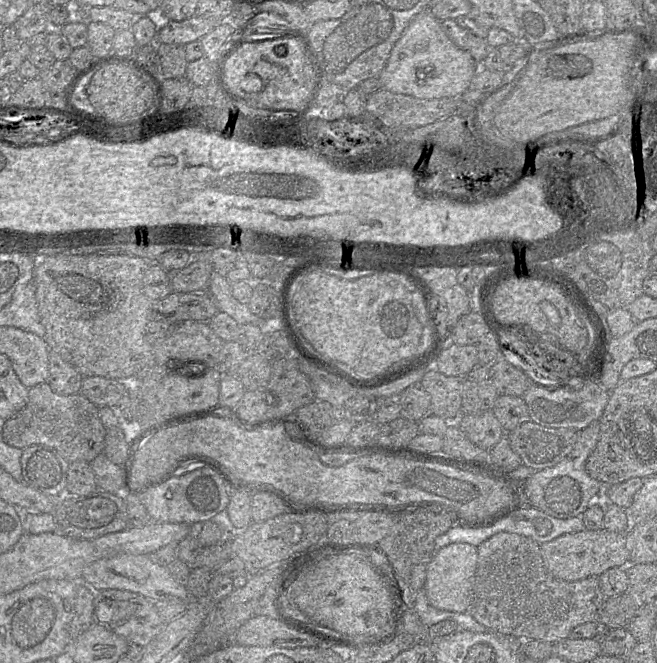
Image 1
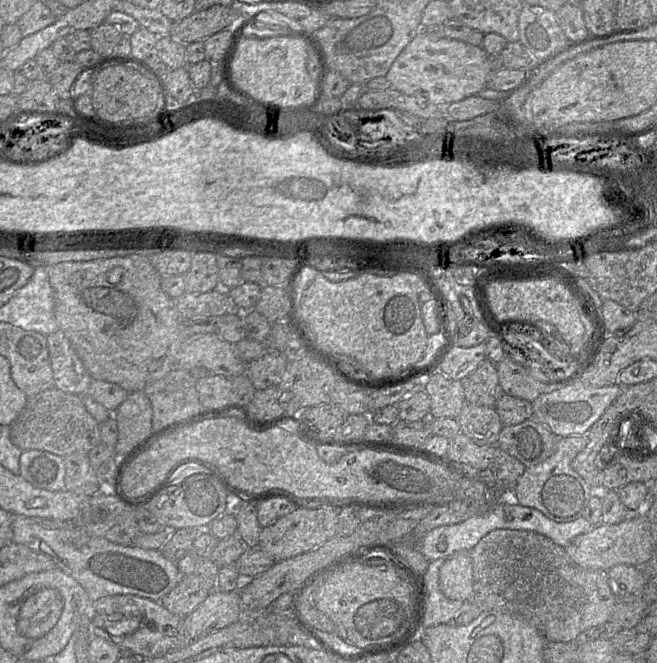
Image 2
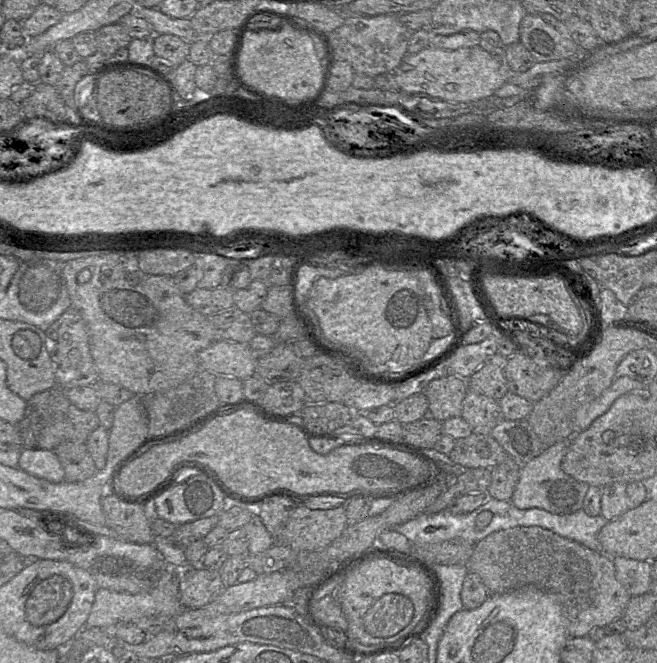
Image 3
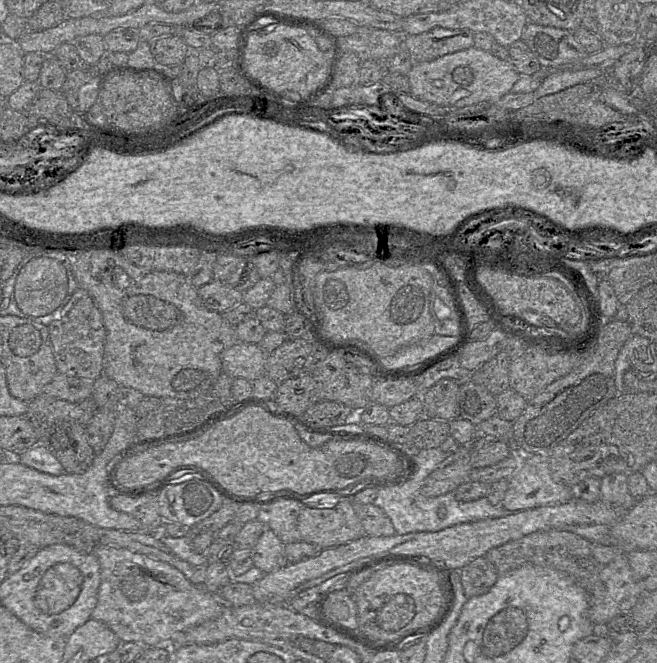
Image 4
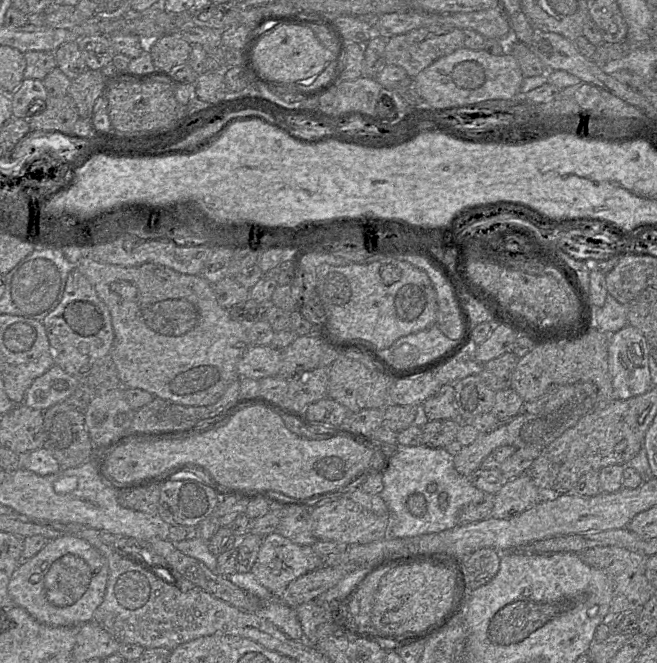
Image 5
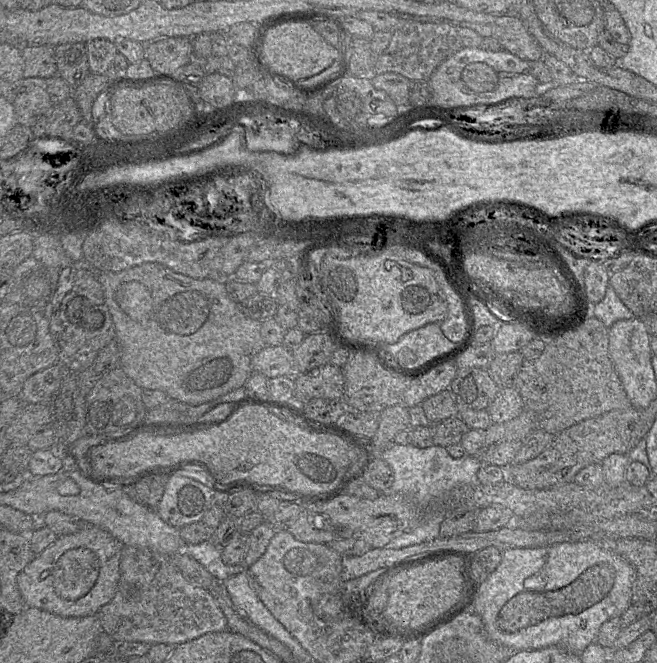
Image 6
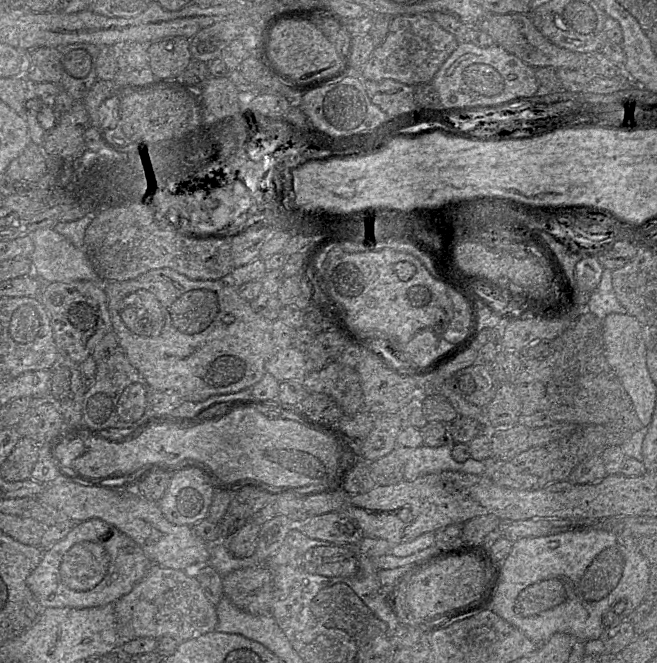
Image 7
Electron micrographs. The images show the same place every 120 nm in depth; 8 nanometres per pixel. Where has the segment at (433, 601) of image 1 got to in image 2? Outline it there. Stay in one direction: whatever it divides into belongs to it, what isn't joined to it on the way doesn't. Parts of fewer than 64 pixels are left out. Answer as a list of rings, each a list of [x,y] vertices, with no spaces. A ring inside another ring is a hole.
[[[458,551],[445,560],[440,568],[439,585],[448,599],[472,600],[473,563],[470,551]]]

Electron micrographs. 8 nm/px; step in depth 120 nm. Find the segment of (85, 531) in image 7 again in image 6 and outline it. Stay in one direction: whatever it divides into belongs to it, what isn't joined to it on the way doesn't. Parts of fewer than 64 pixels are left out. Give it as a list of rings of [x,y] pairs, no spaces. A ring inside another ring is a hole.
[[[86,525],[72,534],[59,535],[42,553],[26,565],[17,576],[17,585],[27,607],[35,607],[61,617],[96,615],[115,596],[120,580],[120,560],[124,545],[106,530]]]

